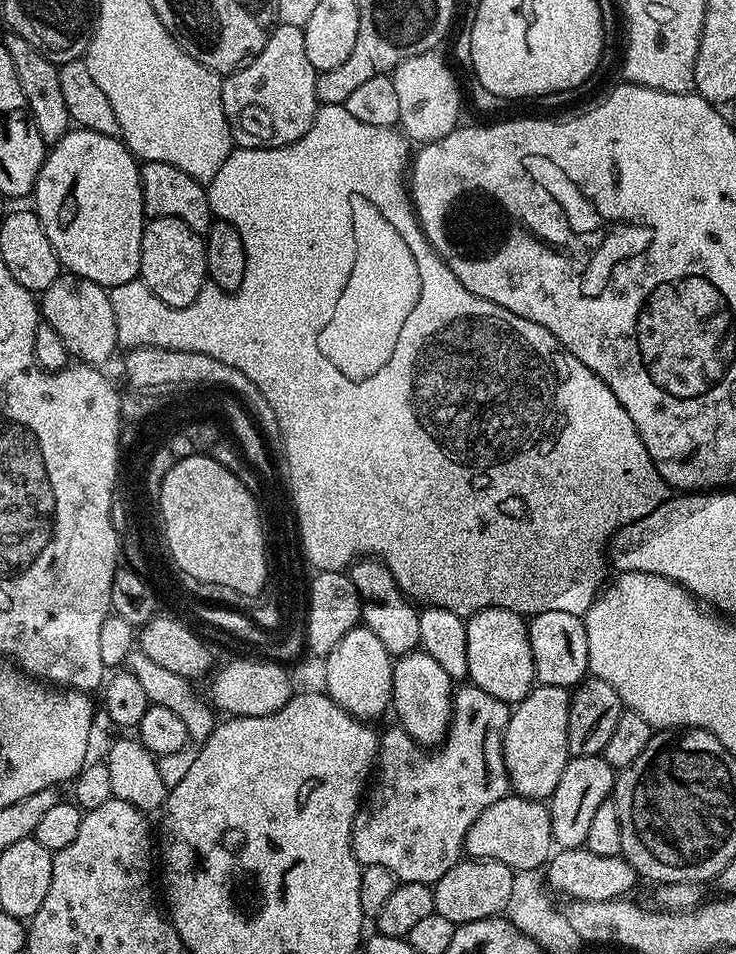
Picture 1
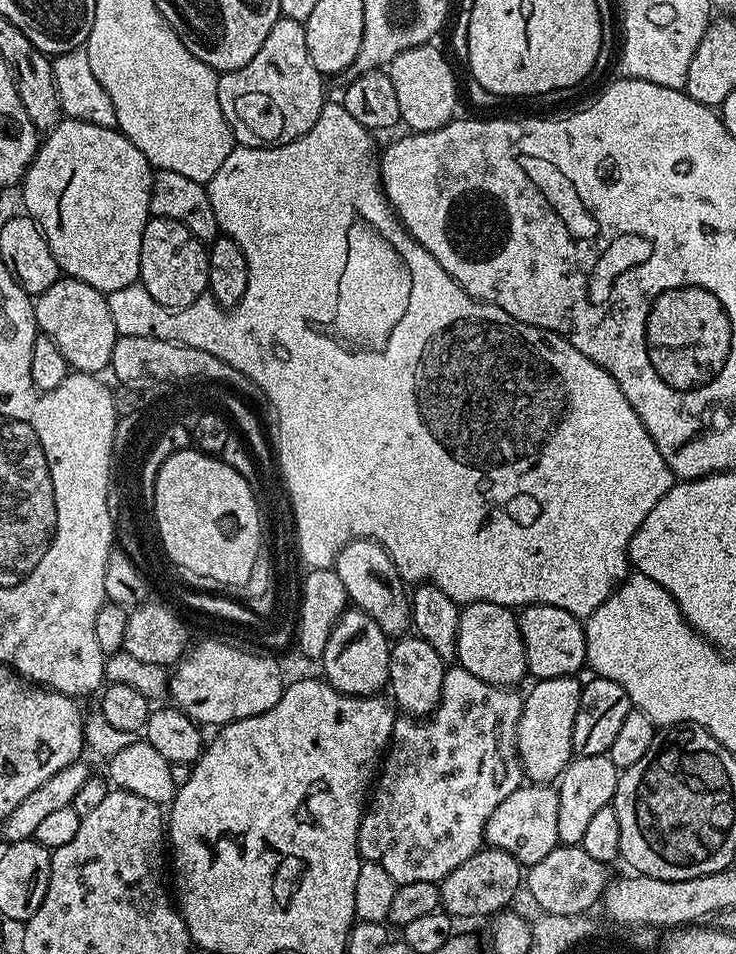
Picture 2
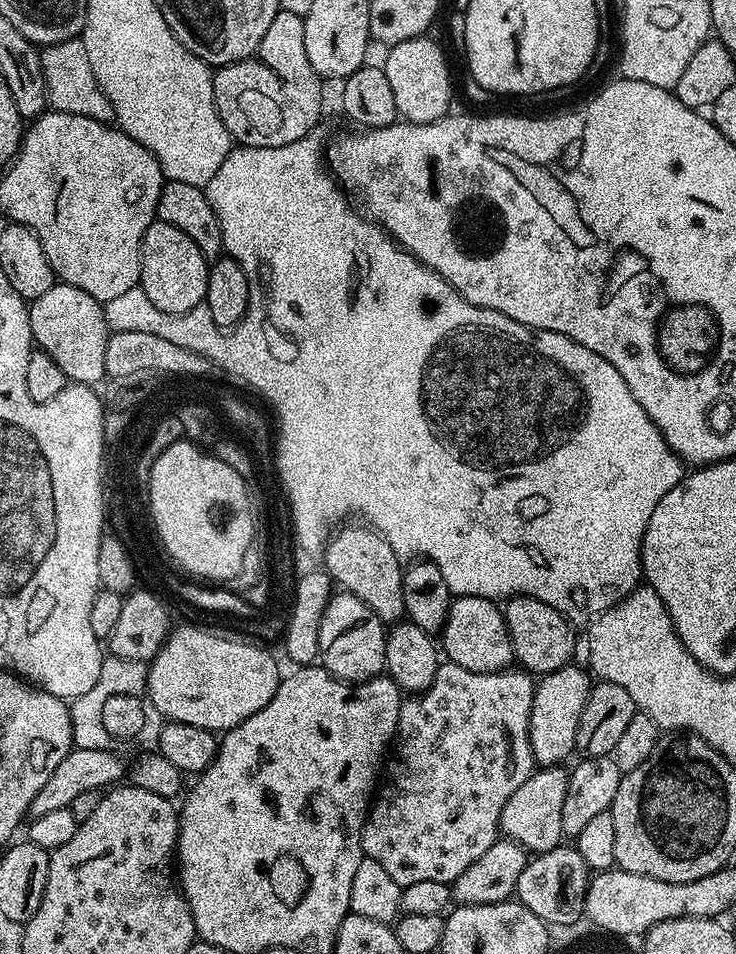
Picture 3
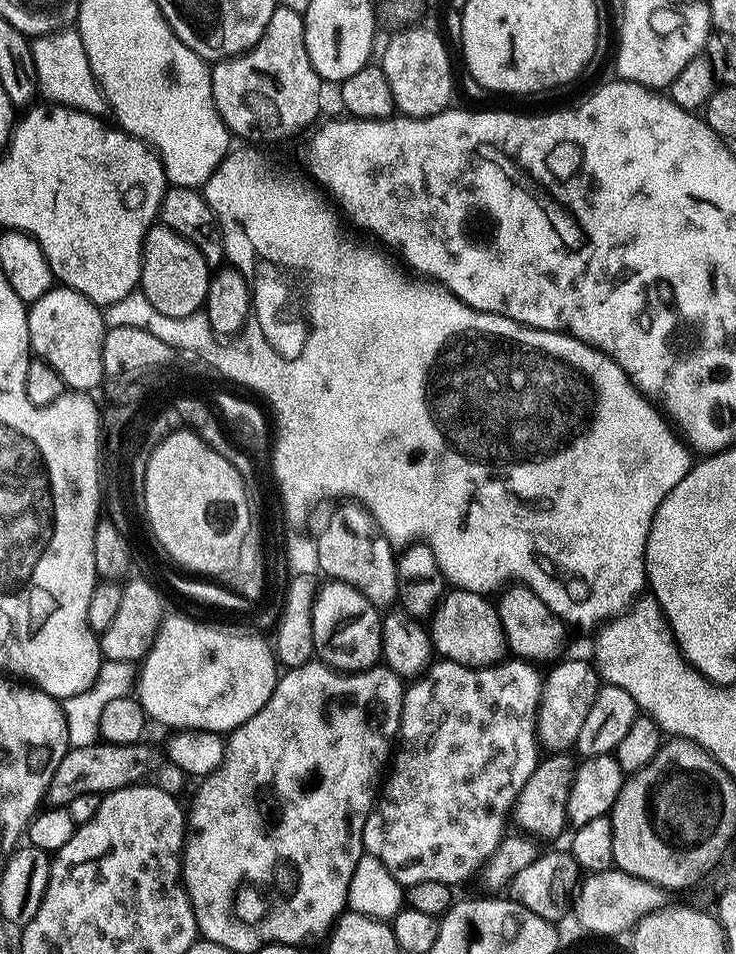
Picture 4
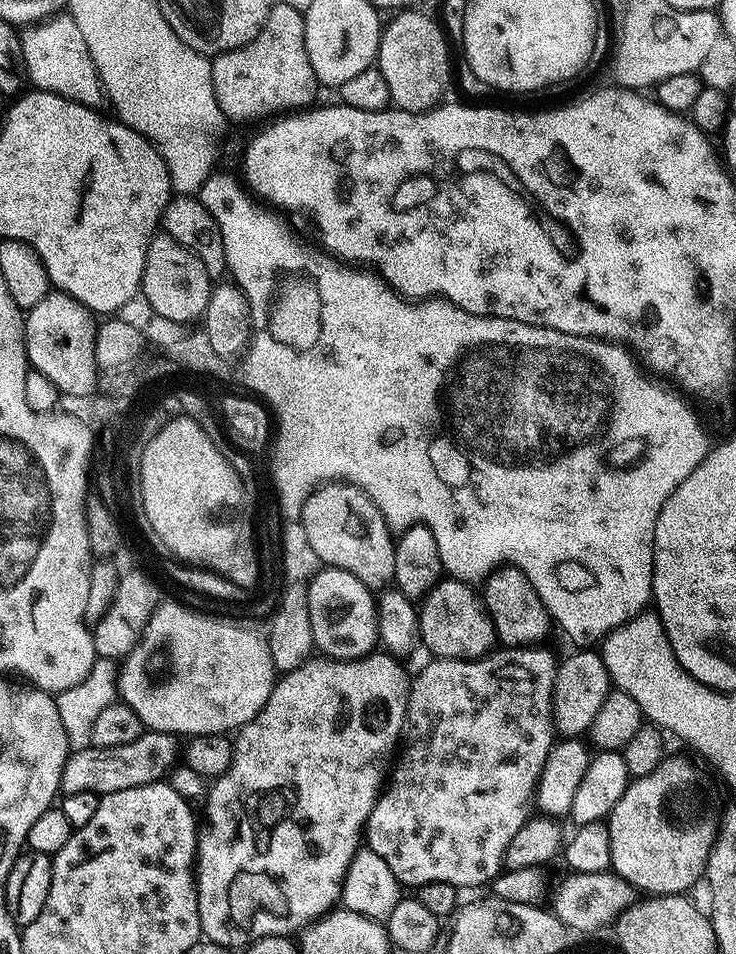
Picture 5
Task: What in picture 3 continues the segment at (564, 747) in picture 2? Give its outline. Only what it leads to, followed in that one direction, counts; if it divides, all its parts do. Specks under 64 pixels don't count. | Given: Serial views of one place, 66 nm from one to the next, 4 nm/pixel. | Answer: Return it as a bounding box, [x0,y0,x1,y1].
[528,667,594,765]

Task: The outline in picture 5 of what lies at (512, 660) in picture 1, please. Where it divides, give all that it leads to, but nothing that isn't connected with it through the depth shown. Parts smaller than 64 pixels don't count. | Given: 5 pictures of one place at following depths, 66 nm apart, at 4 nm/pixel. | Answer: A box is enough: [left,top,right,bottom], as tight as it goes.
[418,578,497,660]

